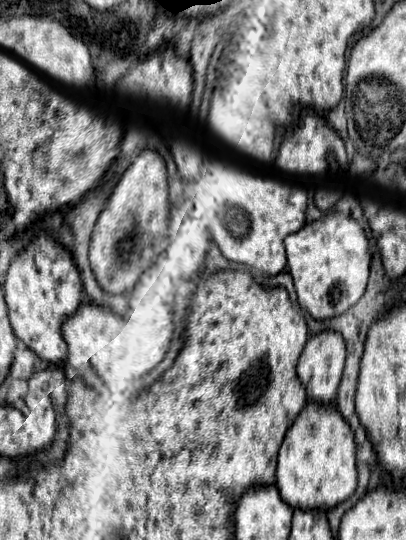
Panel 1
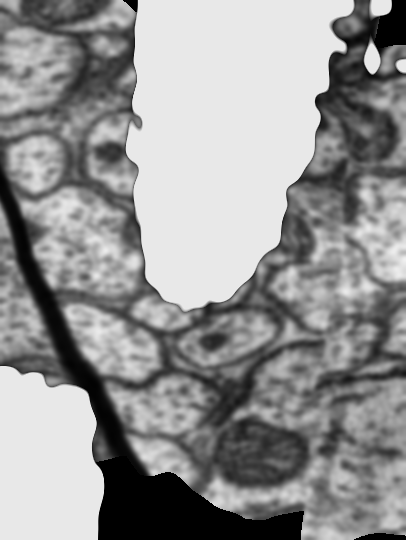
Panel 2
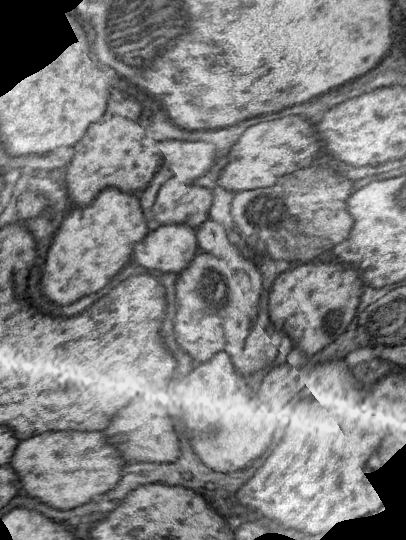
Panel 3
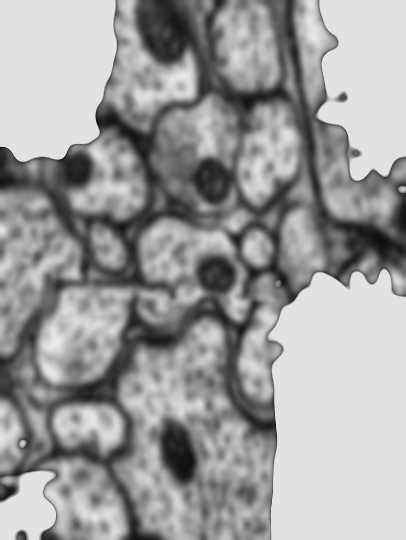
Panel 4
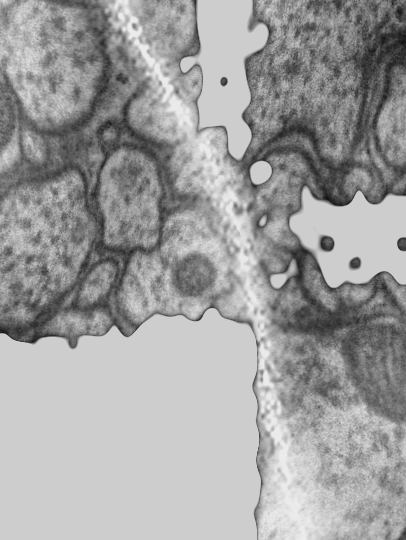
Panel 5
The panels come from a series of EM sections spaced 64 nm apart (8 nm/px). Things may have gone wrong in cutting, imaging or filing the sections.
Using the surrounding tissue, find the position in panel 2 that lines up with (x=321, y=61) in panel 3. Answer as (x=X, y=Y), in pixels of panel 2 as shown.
(x=401, y=405)

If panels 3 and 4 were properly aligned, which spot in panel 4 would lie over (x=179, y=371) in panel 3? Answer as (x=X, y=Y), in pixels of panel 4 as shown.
(x=131, y=338)

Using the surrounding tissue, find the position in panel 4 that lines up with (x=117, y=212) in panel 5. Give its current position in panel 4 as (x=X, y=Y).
(x=69, y=322)

